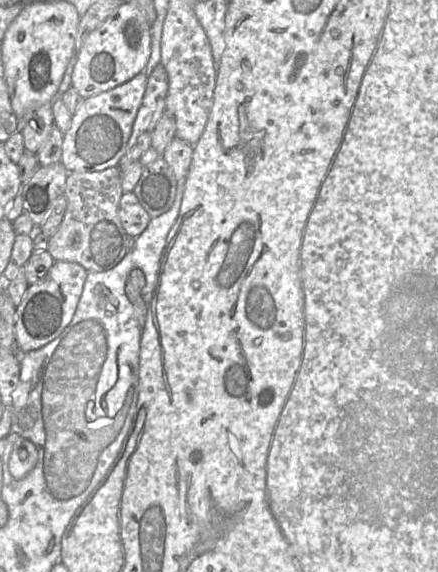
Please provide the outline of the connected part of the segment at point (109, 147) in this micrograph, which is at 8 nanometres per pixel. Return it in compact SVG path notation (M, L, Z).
M141 71L119 86L84 99L72 114L70 128L64 134L60 162L69 173L102 171L119 164L126 152L148 78L148 75Z

